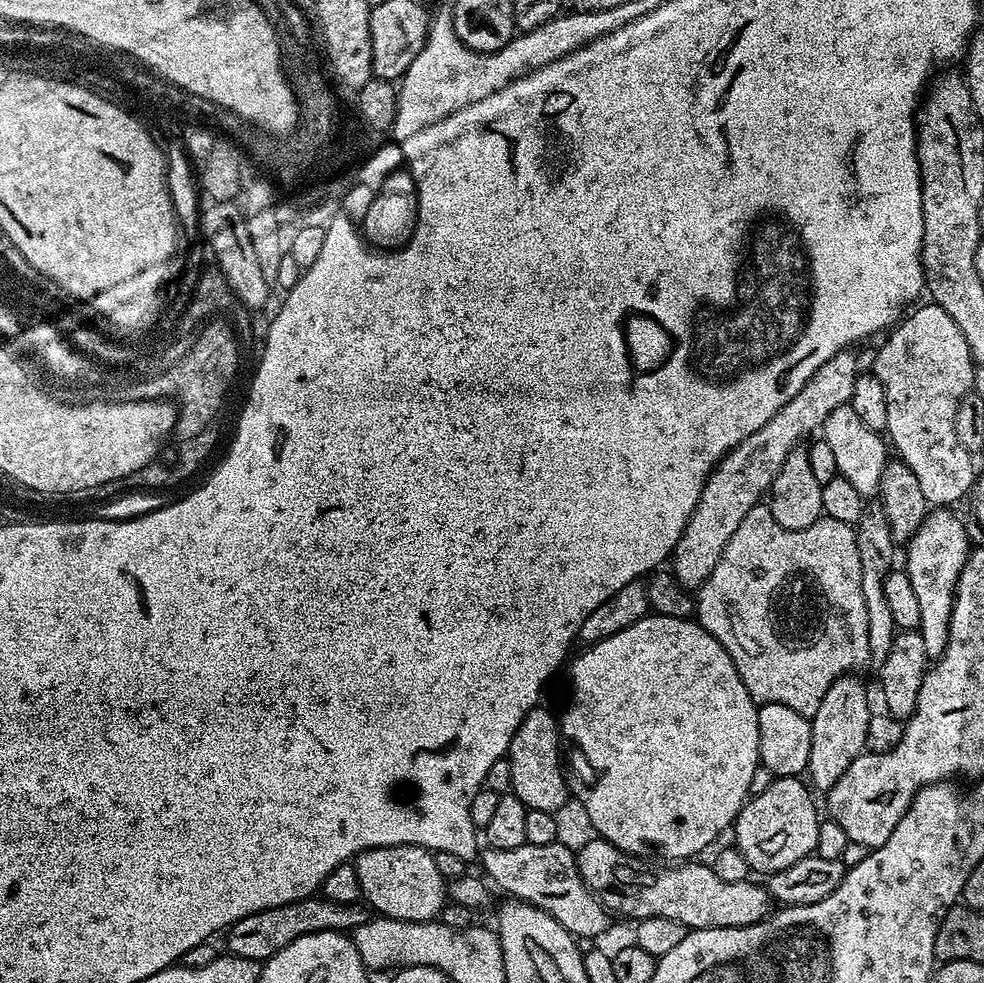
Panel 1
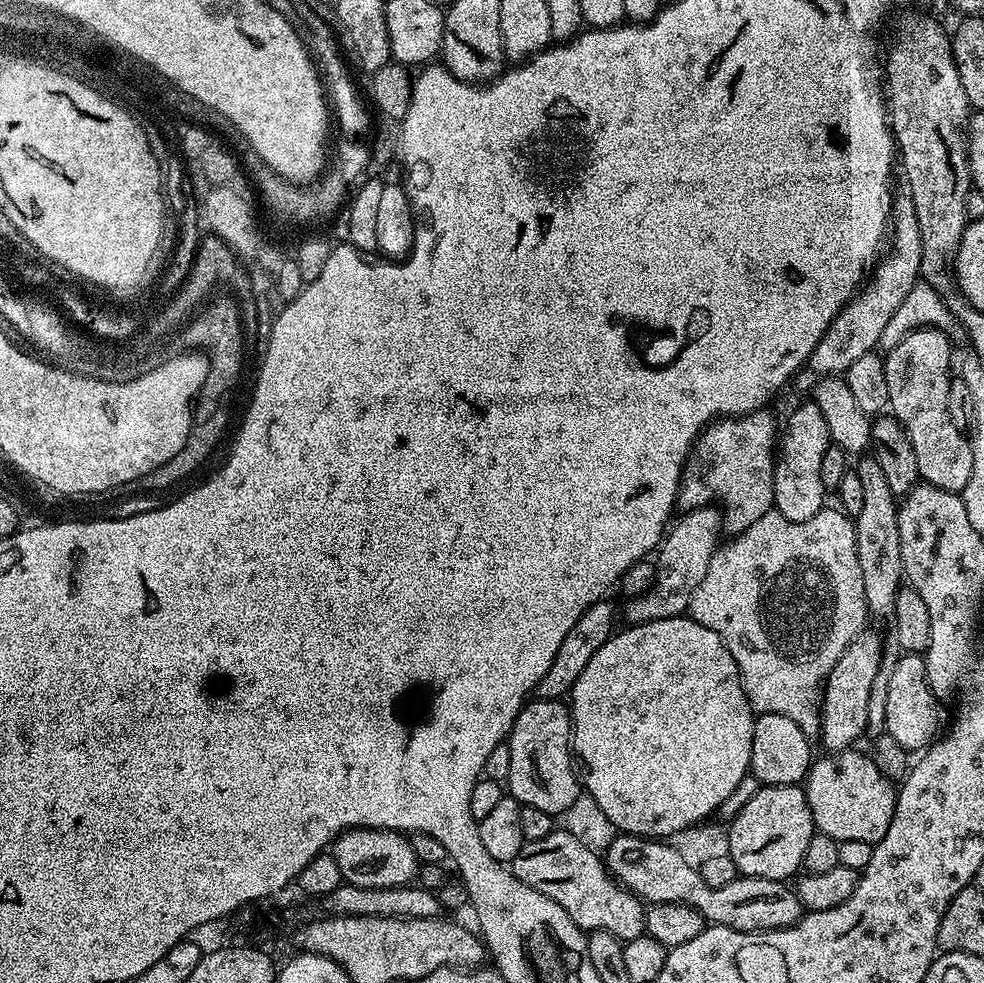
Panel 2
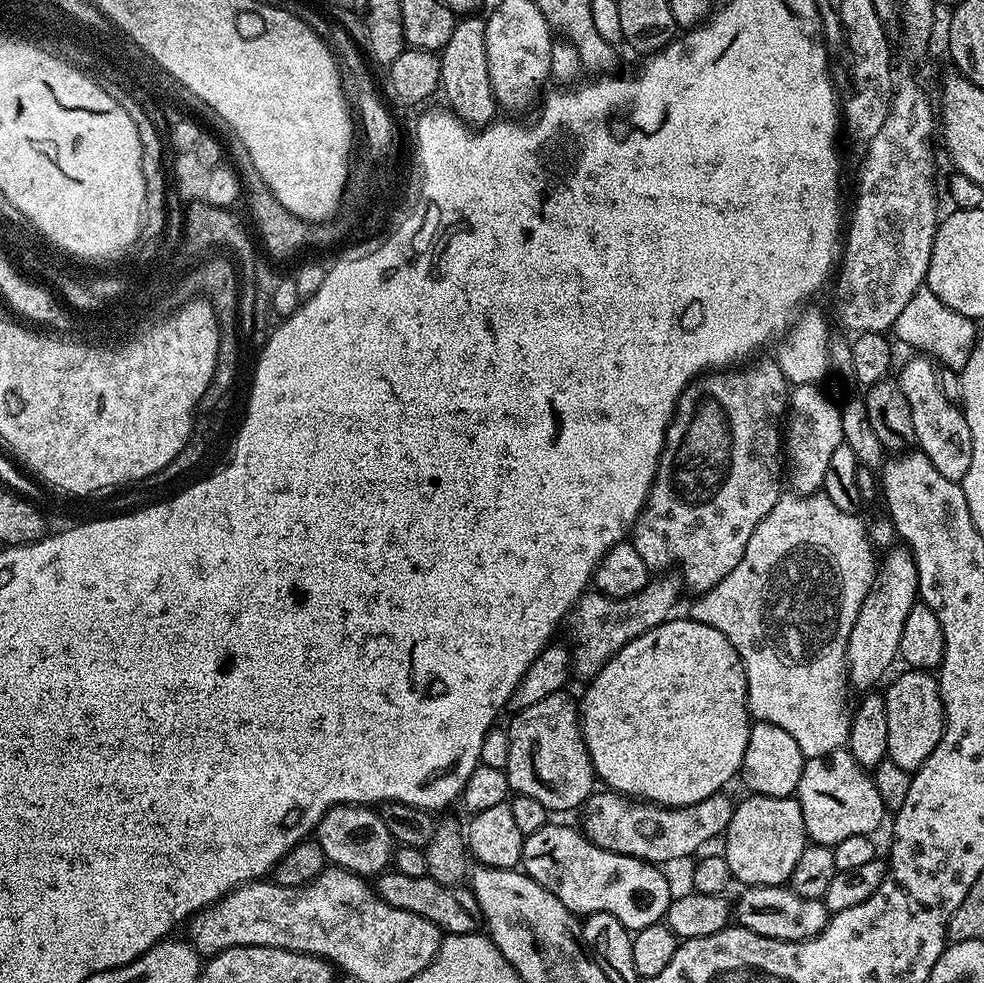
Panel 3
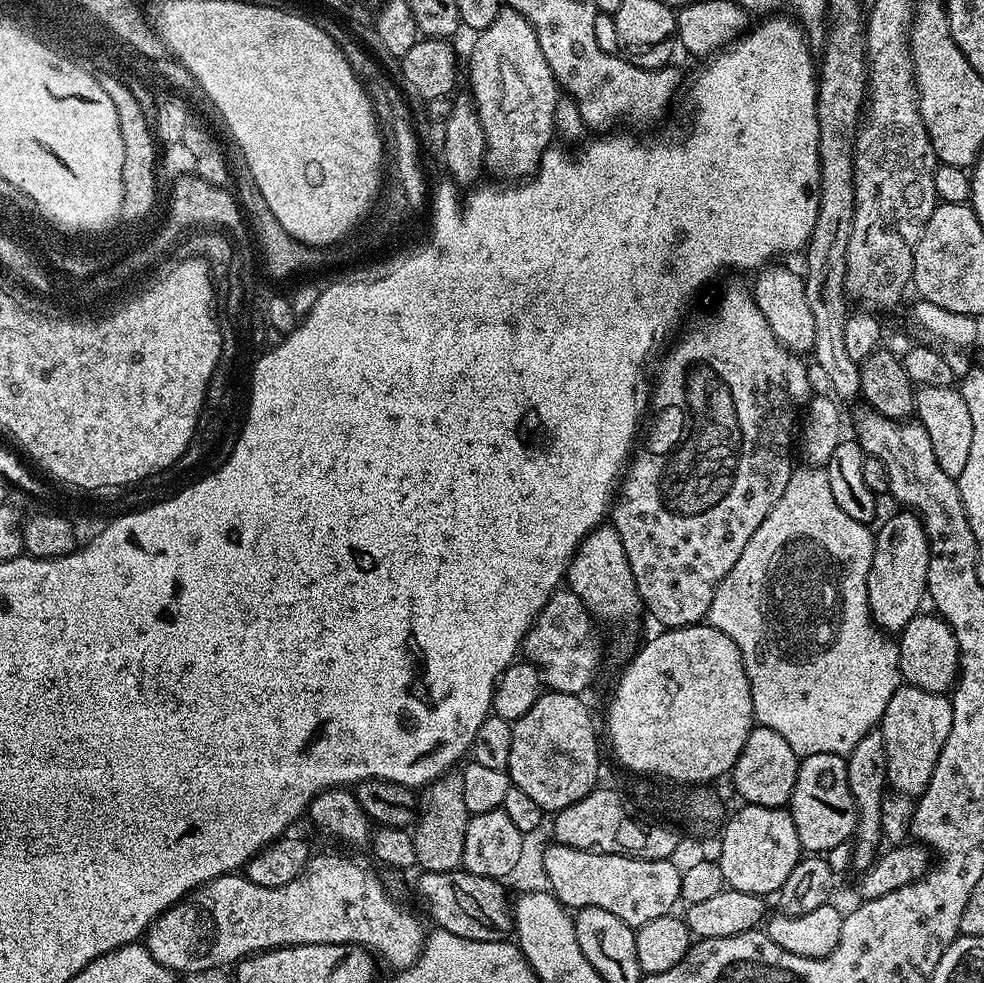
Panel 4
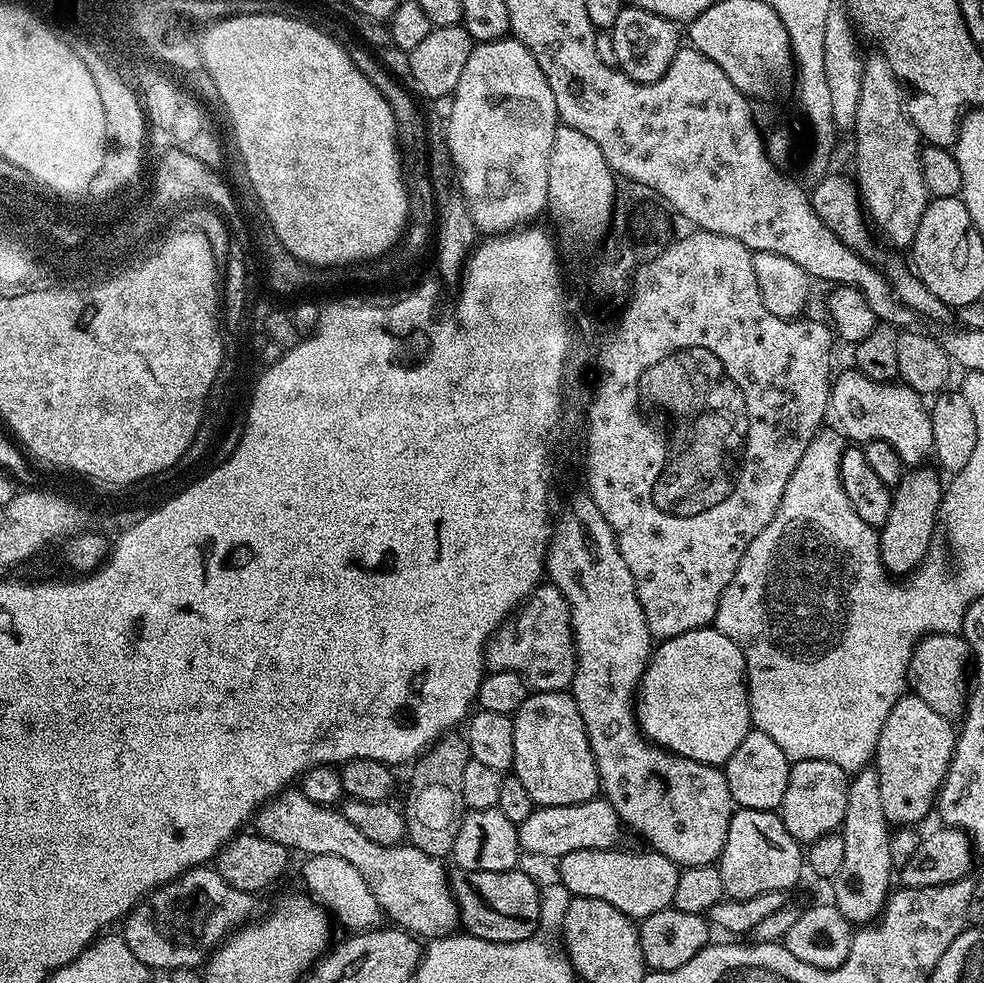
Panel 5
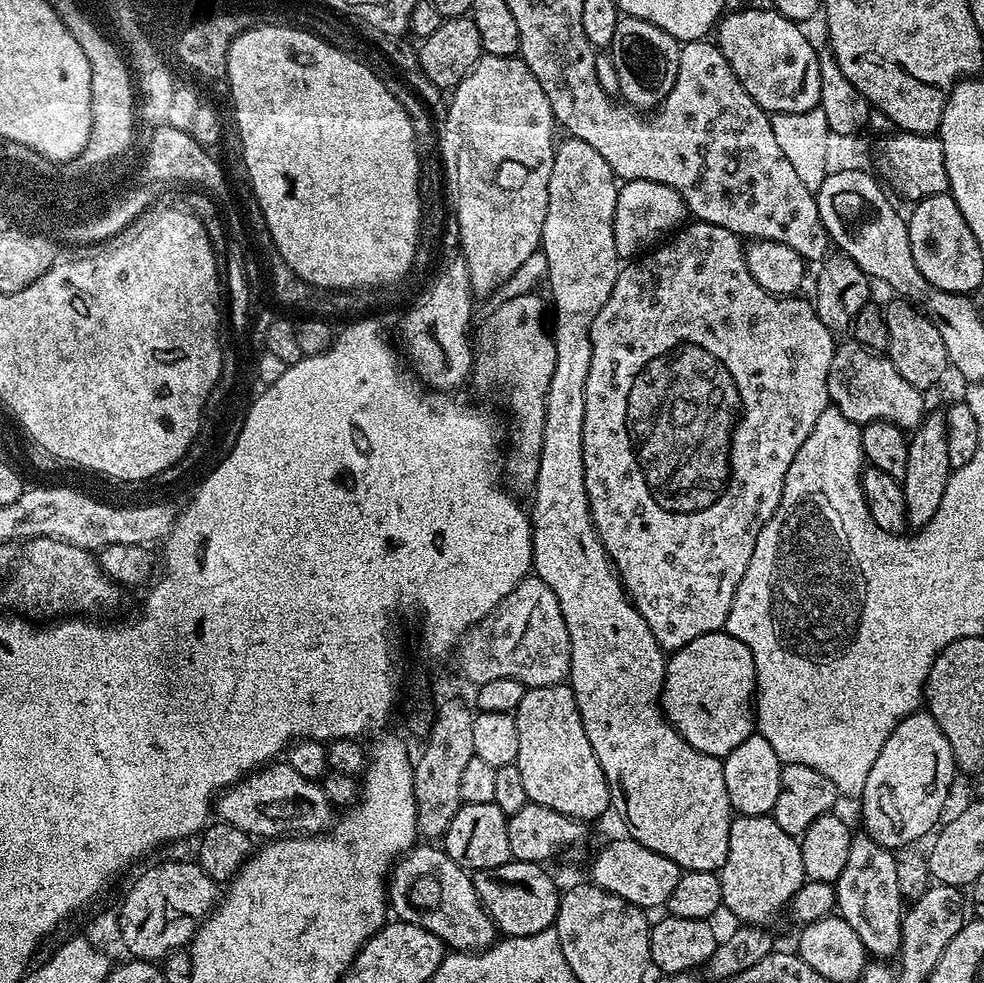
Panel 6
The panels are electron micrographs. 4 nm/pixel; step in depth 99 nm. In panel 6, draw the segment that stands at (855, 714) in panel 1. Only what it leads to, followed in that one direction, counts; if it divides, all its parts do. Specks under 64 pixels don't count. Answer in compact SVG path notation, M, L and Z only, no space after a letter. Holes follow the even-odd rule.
M929 411L911 433L908 441L906 474L902 481L909 529L924 528L930 522L930 518L938 514L938 506L942 506L942 494L946 494L946 482L954 471L950 466L950 453L946 447L947 429L948 421L945 413Z

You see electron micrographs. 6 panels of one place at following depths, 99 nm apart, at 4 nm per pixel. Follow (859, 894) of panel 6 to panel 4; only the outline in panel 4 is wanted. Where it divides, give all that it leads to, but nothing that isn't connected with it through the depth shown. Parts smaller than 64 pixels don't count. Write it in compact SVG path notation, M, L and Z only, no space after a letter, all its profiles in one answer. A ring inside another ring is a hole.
M879 730L862 734L858 738L858 746L846 757L846 778L850 782L850 794L854 794L856 807L856 830L852 846L852 868L863 870L872 865L882 848L883 826L881 807L883 796L889 787L888 771L886 770L886 742Z

